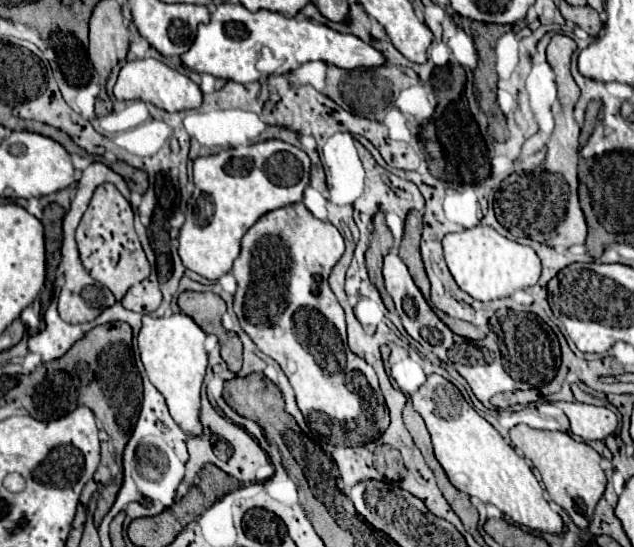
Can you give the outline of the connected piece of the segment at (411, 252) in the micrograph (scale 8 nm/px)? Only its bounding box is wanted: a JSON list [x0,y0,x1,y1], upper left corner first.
[399,211,429,297]

